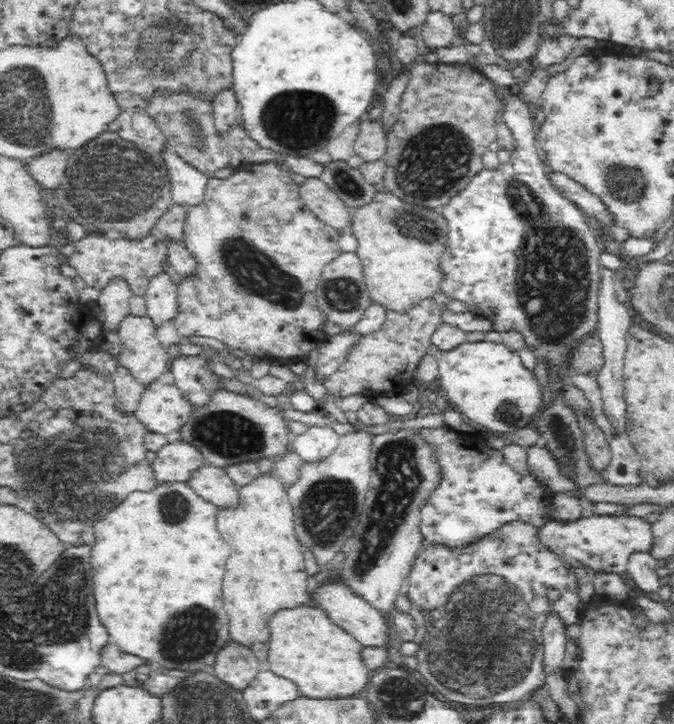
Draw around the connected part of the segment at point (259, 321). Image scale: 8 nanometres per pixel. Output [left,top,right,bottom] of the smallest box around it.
[173,161,342,363]

